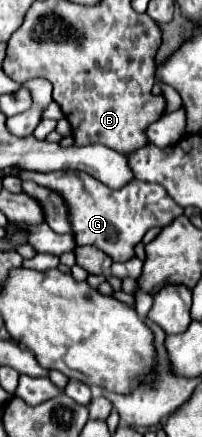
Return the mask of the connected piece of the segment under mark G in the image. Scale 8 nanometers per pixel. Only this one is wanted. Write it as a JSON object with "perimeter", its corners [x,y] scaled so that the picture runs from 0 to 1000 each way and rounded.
{"perimeter":[[[119,391],[99,405],[277,432],[347,474],[347,510],[376,561],[465,561],[515,579],[535,579],[564,602],[624,602],[653,588],[673,588],[663,565],[703,551],[733,524],[832,515],[851,510],[851,501],[911,487],[911,478],[871,469],[851,451],[832,451],[832,437],[802,423],[693,410],[663,410],[614,432],[564,437],[406,391],[257,391],[257,396]]]}

